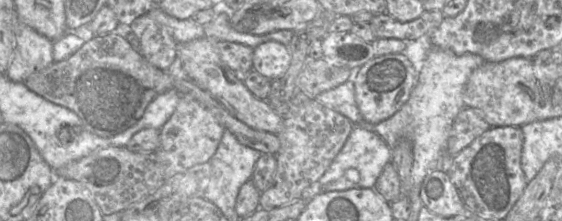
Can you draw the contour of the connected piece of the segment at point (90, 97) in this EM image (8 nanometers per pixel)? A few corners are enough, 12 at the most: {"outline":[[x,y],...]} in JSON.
{"outline":[[94,36],[23,83],[113,137],[175,89],[241,144],[277,154],[277,134],[238,120],[126,38]]}

